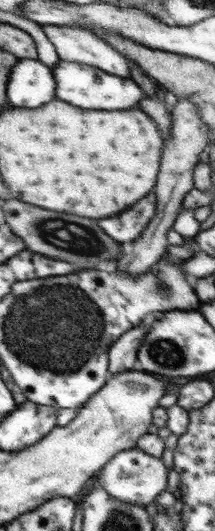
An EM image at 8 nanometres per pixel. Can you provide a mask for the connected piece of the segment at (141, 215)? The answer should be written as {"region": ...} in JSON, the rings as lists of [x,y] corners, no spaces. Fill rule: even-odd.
{"region":[[[149,194],[147,198],[143,198],[143,202],[139,202],[139,206],[133,206],[117,218],[113,216],[107,220],[99,220],[99,224],[115,240],[131,244],[133,240],[142,236],[143,230],[154,220],[157,213],[157,198],[155,194]]]}

